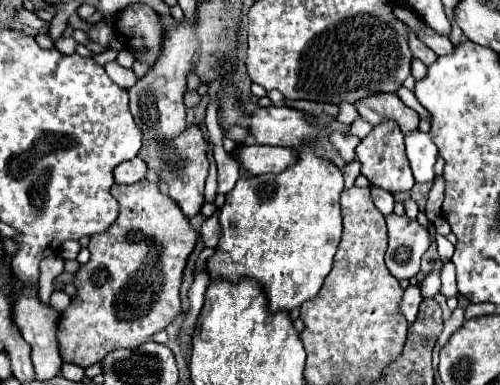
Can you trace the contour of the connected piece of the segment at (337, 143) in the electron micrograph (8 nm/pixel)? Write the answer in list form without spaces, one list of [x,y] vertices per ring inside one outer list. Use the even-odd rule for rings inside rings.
[[[332,132],[328,140],[332,142],[332,146],[334,146],[336,152],[342,156],[344,162],[352,162],[352,160],[356,160],[356,156],[354,156],[354,148],[360,144],[360,138],[352,136],[352,134]]]

